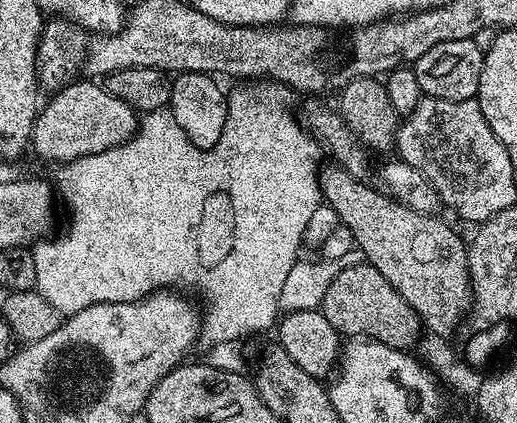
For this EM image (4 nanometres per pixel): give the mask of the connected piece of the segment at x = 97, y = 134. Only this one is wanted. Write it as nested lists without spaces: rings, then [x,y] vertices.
[[[96,80],[69,81],[59,87],[52,99],[41,105],[32,129],[31,153],[36,153],[44,162],[63,164],[82,156],[94,156],[127,142],[138,129],[138,114],[130,104],[110,96]]]

